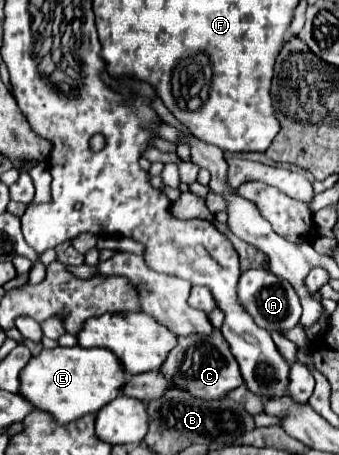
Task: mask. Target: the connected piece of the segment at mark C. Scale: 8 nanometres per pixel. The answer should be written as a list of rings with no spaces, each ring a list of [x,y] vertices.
[[[215,329],[211,335],[195,333],[195,335],[179,337],[177,347],[171,351],[161,371],[163,375],[167,375],[171,385],[183,387],[185,391],[191,391],[191,395],[199,399],[219,399],[229,391],[237,389],[239,385],[243,385],[239,365],[235,363],[235,357],[231,355],[231,349],[227,347],[227,341],[223,339],[219,329]]]

